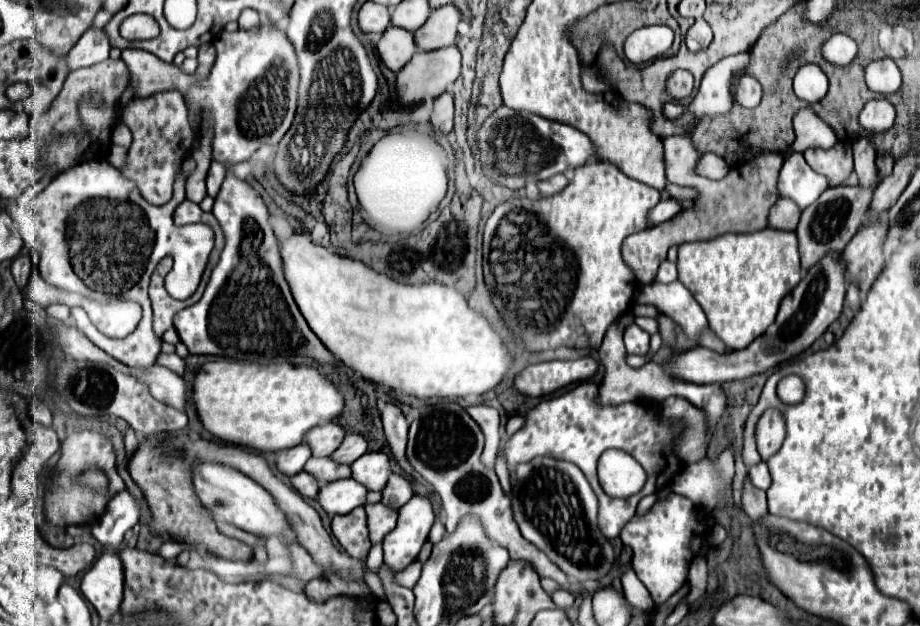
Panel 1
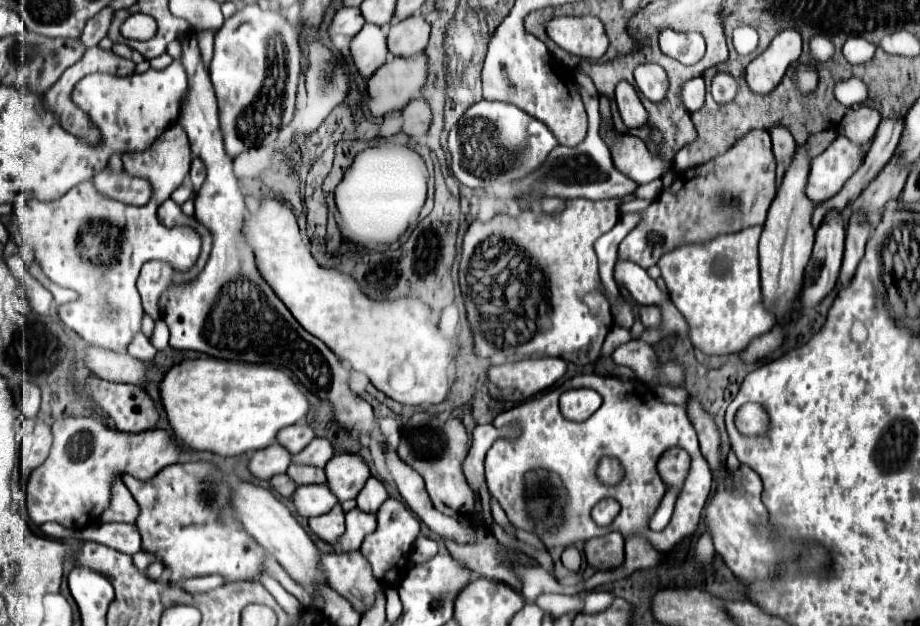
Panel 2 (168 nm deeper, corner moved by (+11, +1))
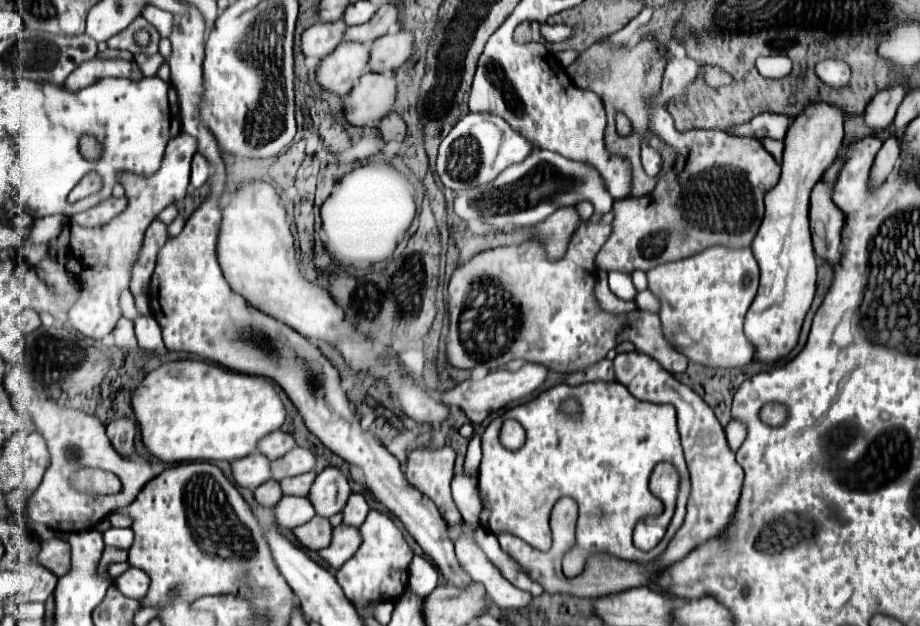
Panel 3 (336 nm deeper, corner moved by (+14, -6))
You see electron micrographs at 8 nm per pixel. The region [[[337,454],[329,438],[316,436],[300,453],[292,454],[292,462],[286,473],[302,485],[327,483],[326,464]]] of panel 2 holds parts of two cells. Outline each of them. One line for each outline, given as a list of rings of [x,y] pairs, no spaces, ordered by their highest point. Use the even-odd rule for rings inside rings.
[[[316,436],[300,453],[292,454],[292,462],[323,468],[331,462],[334,454],[337,452],[331,440]]]
[[[291,462],[286,473],[299,486],[327,483],[326,470],[311,465]]]

